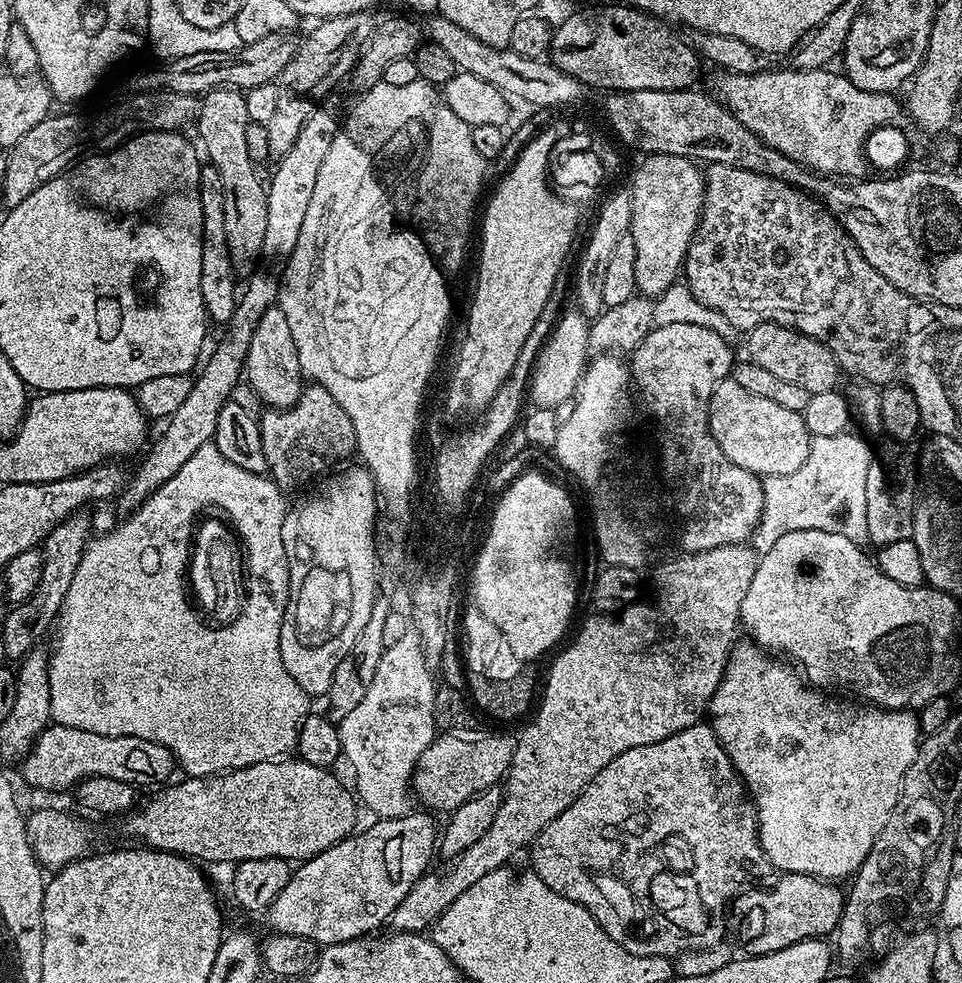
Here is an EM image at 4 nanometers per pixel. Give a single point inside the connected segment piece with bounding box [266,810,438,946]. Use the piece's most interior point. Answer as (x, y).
(349, 891)

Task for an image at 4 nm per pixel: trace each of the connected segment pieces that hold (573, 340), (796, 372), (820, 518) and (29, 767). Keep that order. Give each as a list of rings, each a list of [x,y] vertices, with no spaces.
[[[579,310],[567,312],[557,319],[548,343],[541,346],[540,353],[536,355],[536,364],[532,367],[530,400],[537,408],[559,409],[560,404],[567,405],[575,397],[580,387],[580,379],[584,377],[584,370],[590,362],[589,317]]]
[[[762,322],[749,328],[746,336],[748,336],[747,359],[753,360],[758,366],[763,366],[768,373],[802,386],[809,391],[810,396],[822,394],[822,390],[837,390],[838,382],[842,379],[840,363],[822,342],[774,322]]]
[[[852,430],[831,438],[815,438],[806,462],[794,474],[763,477],[762,514],[752,534],[751,547],[762,554],[772,549],[782,534],[790,534],[790,530],[830,530],[850,538],[850,542],[867,545],[866,470],[874,455],[867,443],[863,435]]]
[[[55,722],[49,723],[32,743],[27,756],[23,757],[23,764],[25,782],[32,788],[41,788],[44,792],[60,792],[63,788],[75,789],[81,780],[89,780],[91,776],[114,778],[137,786],[164,786],[178,772],[174,754],[158,742],[150,742],[146,738],[90,734],[90,730],[78,730],[74,726]]]

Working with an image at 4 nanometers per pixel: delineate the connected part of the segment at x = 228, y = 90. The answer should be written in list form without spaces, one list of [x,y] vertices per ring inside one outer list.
[[[235,87],[211,88],[200,100],[200,112],[196,115],[195,131],[200,131],[204,143],[203,155],[207,163],[218,170],[226,194],[226,246],[230,246],[232,271],[237,274],[251,273],[260,259],[262,241],[266,238],[268,189],[260,181],[261,169],[250,160],[246,146],[246,114],[244,92]]]

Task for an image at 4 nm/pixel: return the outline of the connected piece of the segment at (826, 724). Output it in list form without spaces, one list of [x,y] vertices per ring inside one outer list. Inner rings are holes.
[[[744,638],[741,644],[740,641],[733,643],[732,651],[728,654],[728,665],[724,667],[722,674],[722,682],[712,696],[710,723],[714,734],[722,742],[726,754],[732,759],[732,764],[740,773],[740,777],[744,779],[748,795],[752,797],[752,803],[756,806],[756,820],[760,823],[760,845],[773,869],[780,874],[793,872],[794,874],[815,876],[819,881],[840,882],[843,876],[845,878],[851,877],[859,870],[862,862],[870,854],[878,834],[882,834],[882,826],[886,826],[886,822],[900,797],[902,782],[906,778],[906,770],[910,770],[920,749],[922,731],[917,720],[917,713],[912,710],[889,710],[877,706],[860,706],[864,708],[856,708],[853,712],[846,713],[845,716],[839,716],[838,713],[828,709],[823,691],[809,686],[805,677],[791,663],[788,665],[783,662],[788,663],[769,654],[751,639]]]

